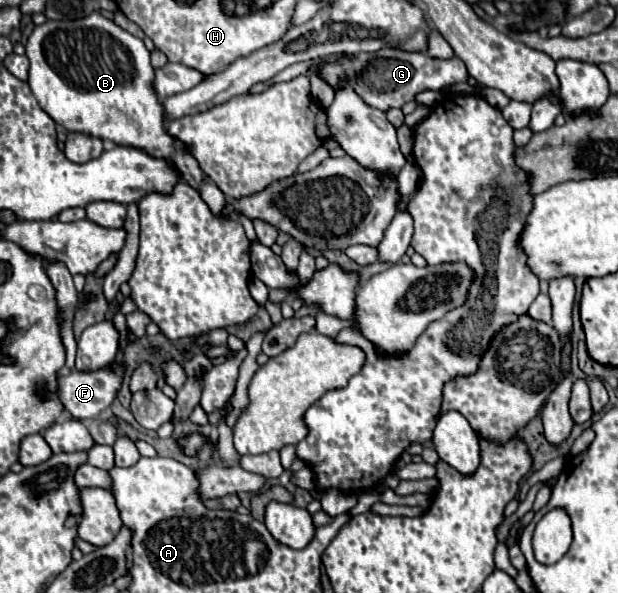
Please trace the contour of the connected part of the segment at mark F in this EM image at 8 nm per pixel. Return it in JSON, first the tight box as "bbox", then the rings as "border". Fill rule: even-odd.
{"bbox":[57,367,123,421],"border":[[[107,367],[107,369],[99,369],[99,371],[91,371],[91,373],[79,373],[79,371],[61,373],[61,375],[57,375],[57,397],[73,419],[77,419],[77,421],[93,419],[113,403],[113,399],[121,387],[121,373],[123,373],[121,367],[117,367],[117,369]]]}

